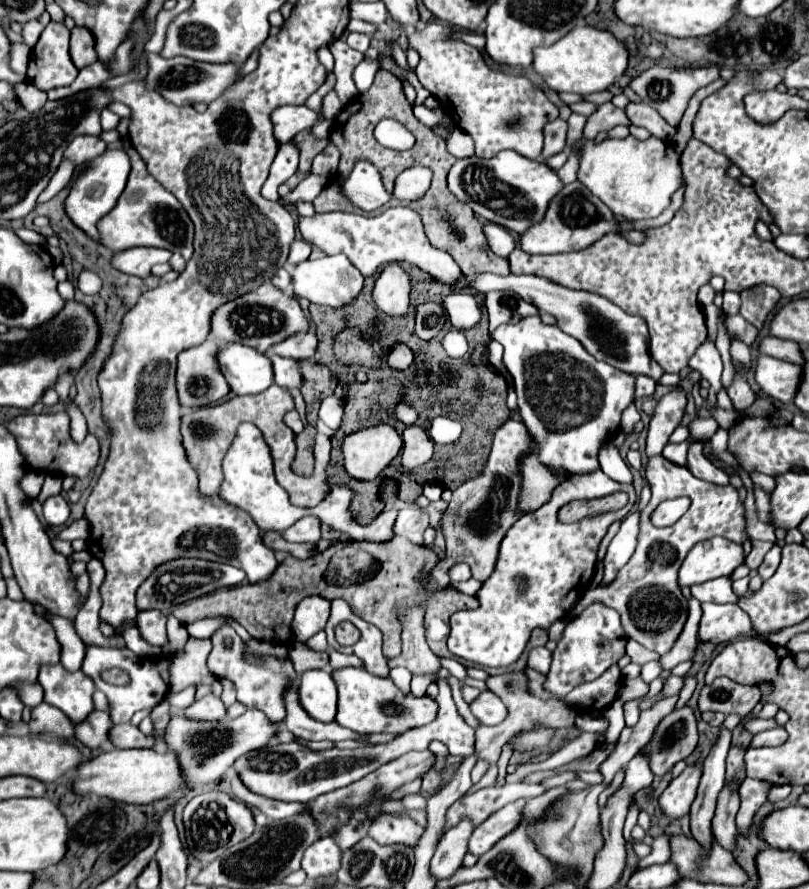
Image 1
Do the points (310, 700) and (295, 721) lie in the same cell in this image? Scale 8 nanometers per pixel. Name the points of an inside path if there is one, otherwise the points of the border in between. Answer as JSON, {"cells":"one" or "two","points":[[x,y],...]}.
{"cells":"two","points":[[297,682],[299,703],[313,719],[320,722],[333,722],[336,720]]}

